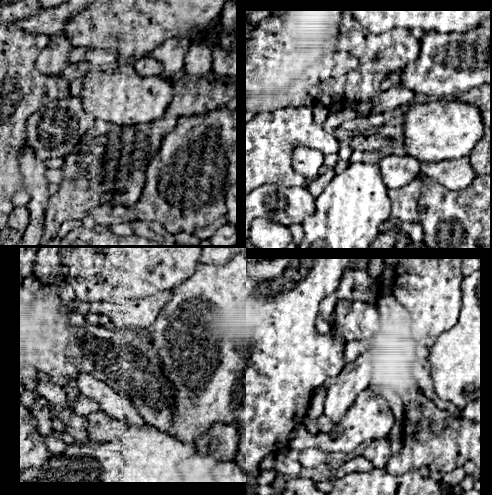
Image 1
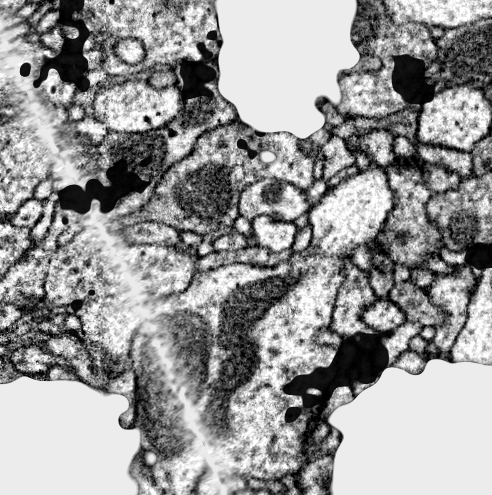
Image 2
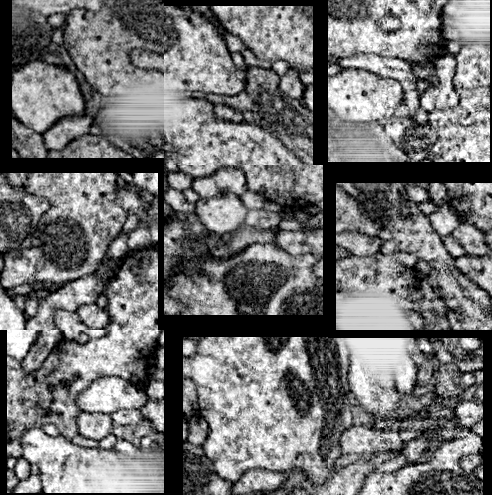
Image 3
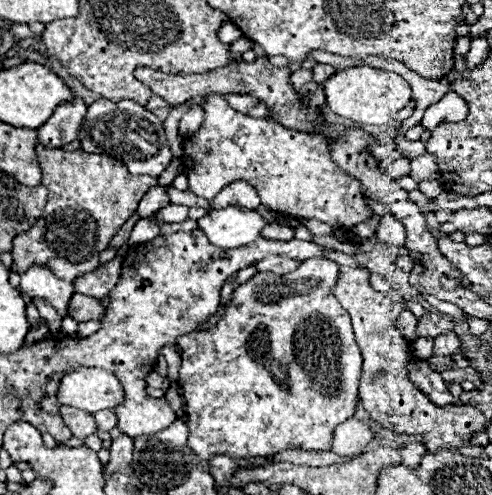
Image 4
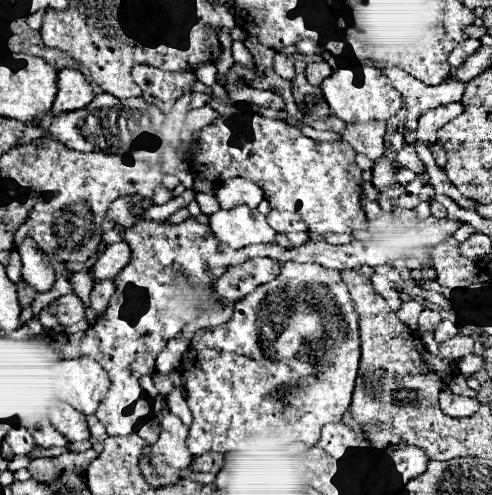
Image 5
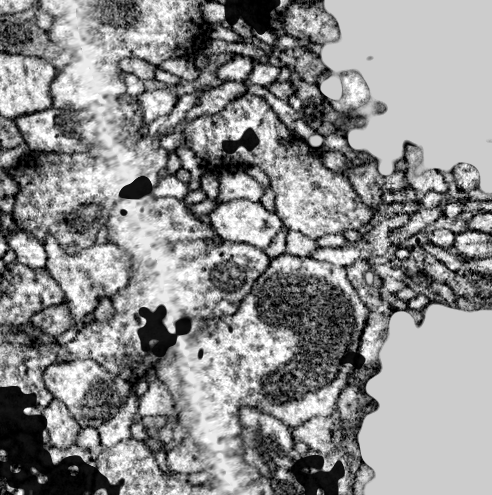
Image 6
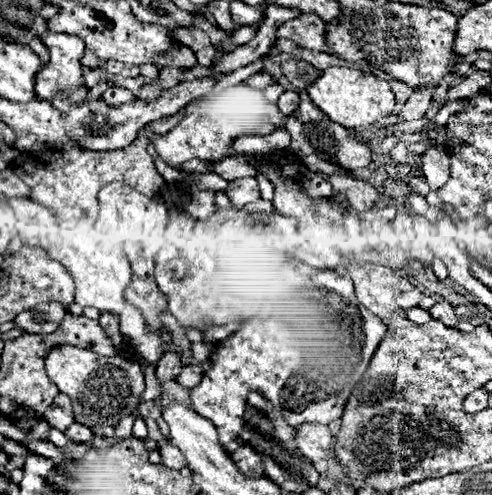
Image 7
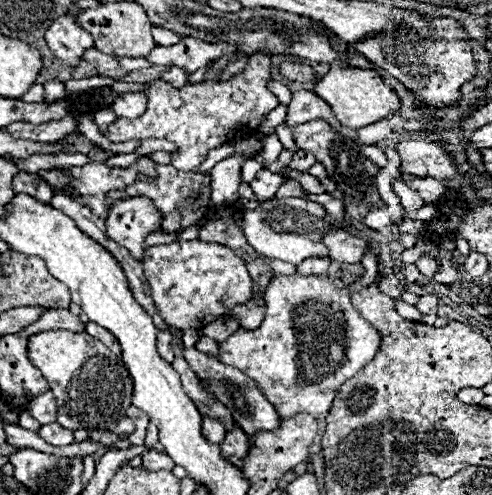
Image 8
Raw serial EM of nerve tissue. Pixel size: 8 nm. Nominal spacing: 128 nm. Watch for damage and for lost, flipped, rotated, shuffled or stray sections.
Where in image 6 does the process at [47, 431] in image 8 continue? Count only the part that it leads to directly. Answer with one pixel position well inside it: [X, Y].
[89, 438]

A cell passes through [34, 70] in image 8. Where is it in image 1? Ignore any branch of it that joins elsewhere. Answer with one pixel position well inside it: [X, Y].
[442, 131]

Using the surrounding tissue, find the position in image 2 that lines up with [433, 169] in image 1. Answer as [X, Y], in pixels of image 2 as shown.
[439, 166]

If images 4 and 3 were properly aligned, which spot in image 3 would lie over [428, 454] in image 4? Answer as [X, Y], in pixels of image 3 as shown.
[419, 462]

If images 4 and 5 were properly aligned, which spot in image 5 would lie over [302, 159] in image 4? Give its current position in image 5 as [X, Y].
[302, 159]

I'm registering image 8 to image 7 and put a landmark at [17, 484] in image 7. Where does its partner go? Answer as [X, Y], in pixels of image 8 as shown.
[9, 483]

